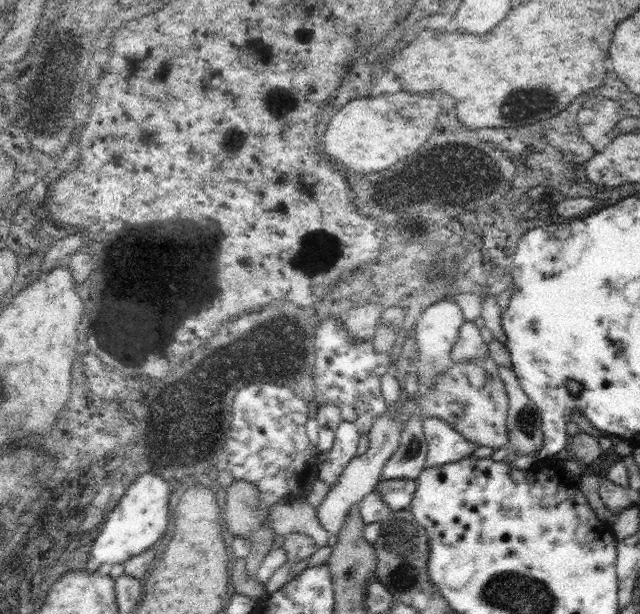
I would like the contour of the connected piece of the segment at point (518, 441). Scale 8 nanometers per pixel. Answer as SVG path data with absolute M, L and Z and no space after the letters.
M499 365L497 372L509 396L507 449L513 450L517 456L536 455L544 442L539 409L521 389L513 369Z

